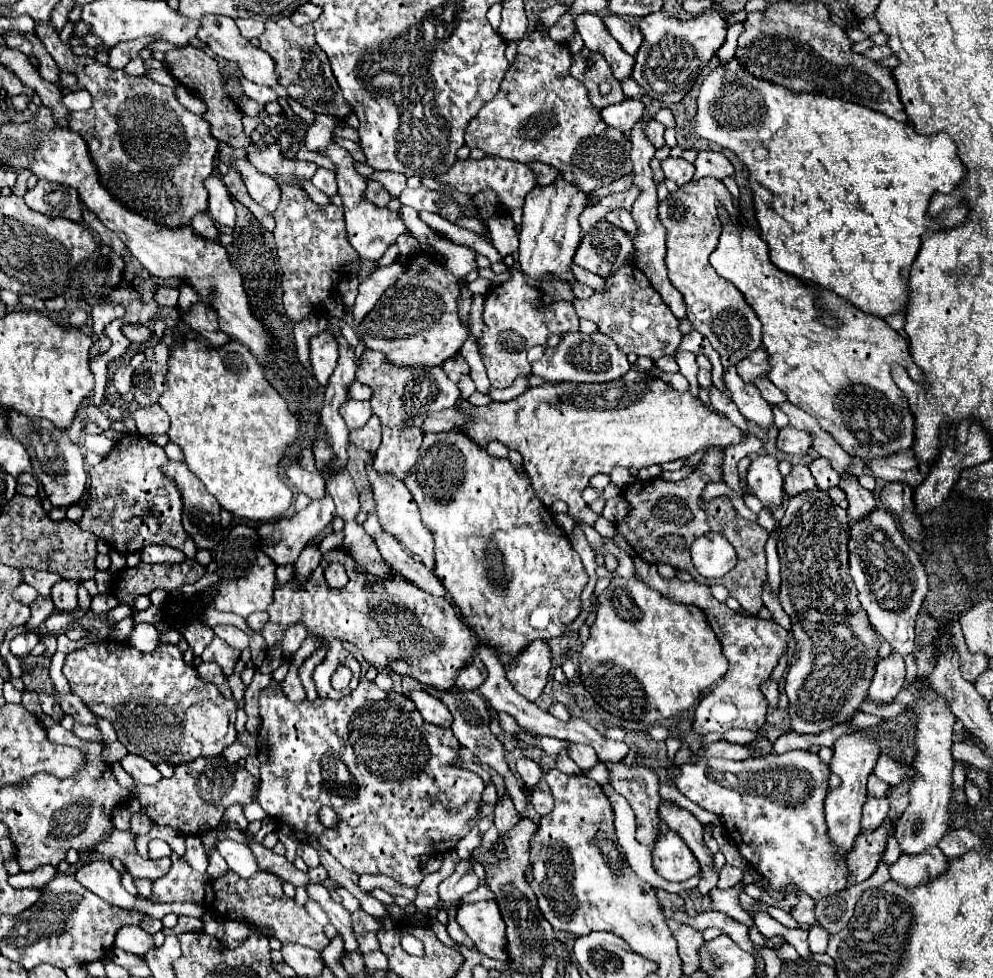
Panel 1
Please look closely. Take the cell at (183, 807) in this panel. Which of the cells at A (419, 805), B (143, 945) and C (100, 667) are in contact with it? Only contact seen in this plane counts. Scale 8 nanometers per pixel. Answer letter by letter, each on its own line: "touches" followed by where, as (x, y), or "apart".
A: touches (256, 790)
B: apart
C: touches (198, 757)

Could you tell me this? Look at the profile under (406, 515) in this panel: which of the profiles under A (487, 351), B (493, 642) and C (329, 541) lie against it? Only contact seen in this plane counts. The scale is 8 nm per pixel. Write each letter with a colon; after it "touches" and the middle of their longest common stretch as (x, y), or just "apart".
A: apart
B: touches (422, 520)
C: apart

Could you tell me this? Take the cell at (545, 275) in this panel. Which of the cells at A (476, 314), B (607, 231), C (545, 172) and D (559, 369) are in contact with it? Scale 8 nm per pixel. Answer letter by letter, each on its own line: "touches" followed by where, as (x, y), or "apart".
A: apart
B: touches (578, 247)
C: touches (549, 184)
D: apart

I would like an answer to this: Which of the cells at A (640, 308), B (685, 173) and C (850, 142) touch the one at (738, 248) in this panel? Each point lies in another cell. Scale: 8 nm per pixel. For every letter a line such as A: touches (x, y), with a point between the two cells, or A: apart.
A: apart
B: apart
C: touches (812, 283)

